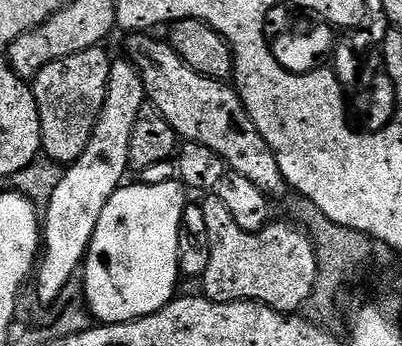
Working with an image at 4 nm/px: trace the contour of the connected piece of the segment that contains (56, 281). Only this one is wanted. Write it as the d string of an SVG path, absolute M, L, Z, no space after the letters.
M118 57L111 60L109 69L109 84L106 86L105 103L98 112L98 121L94 125L94 133L78 161L67 164L61 181L50 198L46 208L46 218L42 223L42 258L35 272L35 287L44 305L52 305L55 300L68 287L72 274L81 270L82 264L88 253L88 246L92 243L94 229L98 229L98 217L102 217L102 209L106 209L106 201L125 182L124 174L130 171L128 158L130 157L130 133L134 133L134 121L138 121L138 113L146 105L144 93L144 78L140 70L132 64L127 57Z

